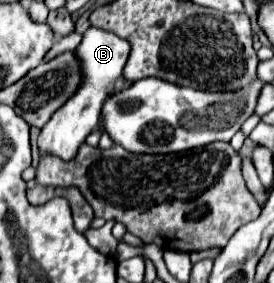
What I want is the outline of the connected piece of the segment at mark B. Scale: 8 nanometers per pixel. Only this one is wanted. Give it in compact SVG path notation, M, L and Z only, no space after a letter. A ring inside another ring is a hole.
M89 28L83 34L83 42L75 50L77 58L81 62L81 68L83 68L83 82L81 82L79 90L67 100L67 104L63 108L59 108L53 114L53 118L41 128L39 140L37 140L41 158L55 156L55 158L67 162L67 160L73 160L77 156L79 146L97 128L103 100L107 100L107 94L115 86L115 82L121 78L123 66L129 58L129 52L131 52L129 48L131 46L125 38L119 38L117 34L101 30L101 28Z

